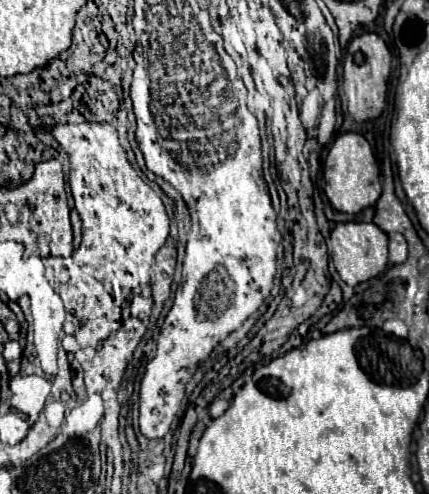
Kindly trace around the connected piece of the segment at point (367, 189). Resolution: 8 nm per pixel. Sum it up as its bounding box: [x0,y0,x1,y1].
[324,133,382,213]

